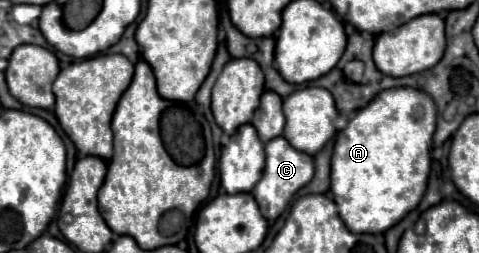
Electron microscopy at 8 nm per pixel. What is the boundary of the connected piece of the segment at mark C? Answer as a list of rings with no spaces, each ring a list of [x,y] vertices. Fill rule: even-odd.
[[[283,136],[273,138],[273,142],[265,144],[265,156],[267,156],[267,160],[265,160],[263,176],[251,194],[257,200],[261,214],[267,220],[275,220],[283,214],[283,210],[287,208],[293,194],[313,178],[313,158],[309,158],[309,154],[301,154],[299,150],[293,150],[293,146],[289,146],[289,142],[285,142]]]

